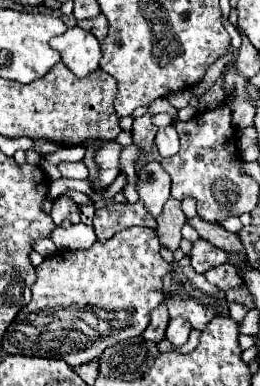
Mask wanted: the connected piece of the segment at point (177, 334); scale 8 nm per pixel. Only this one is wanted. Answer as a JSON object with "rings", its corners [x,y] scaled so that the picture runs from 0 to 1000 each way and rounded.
{"rings":[[[681,821],[681,826],[658,826],[650,832],[650,847],[642,847],[642,878],[673,894],[673,899],[696,899],[719,889],[727,878],[727,863],[735,863],[735,837],[704,821]]]}

